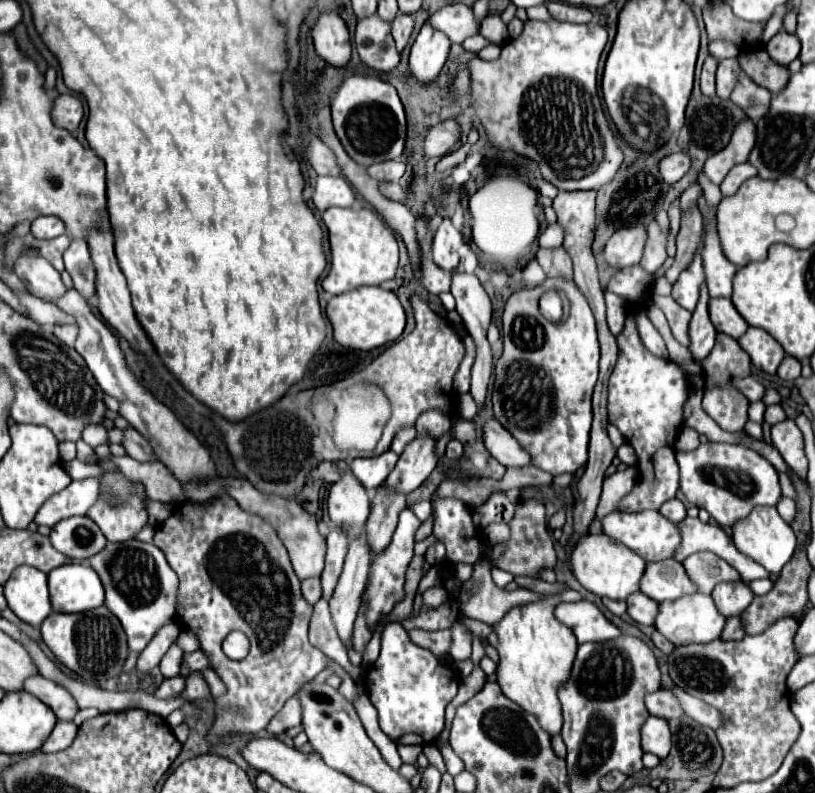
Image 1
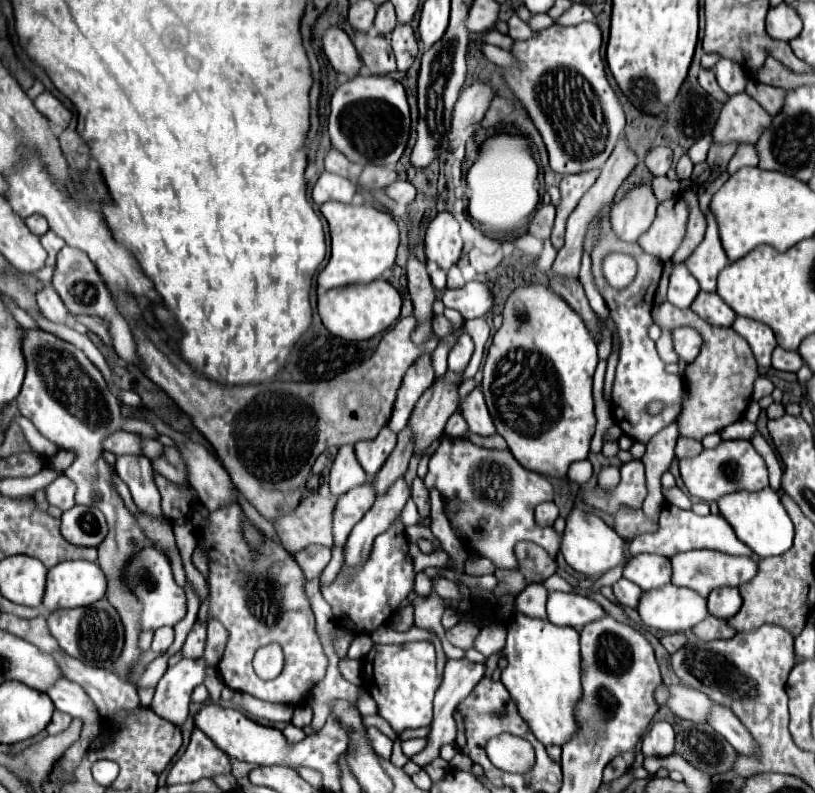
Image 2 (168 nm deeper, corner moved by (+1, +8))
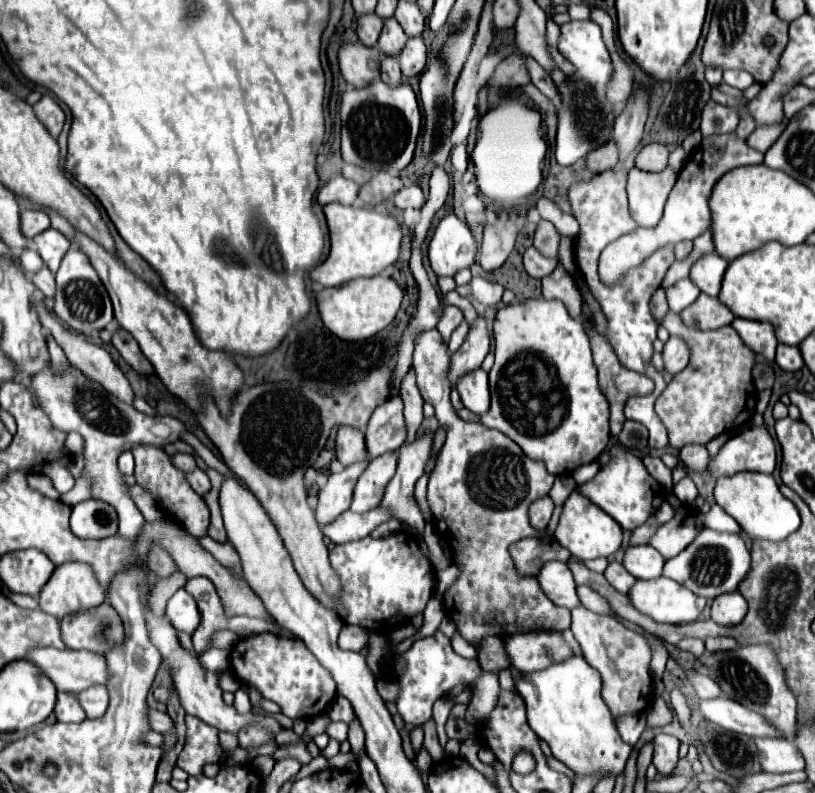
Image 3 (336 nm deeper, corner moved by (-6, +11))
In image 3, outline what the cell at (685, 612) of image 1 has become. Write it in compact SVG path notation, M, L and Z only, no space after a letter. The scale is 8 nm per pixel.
M664 576L656 580L636 580L628 594L634 608L662 624L688 624L698 620L706 598Z

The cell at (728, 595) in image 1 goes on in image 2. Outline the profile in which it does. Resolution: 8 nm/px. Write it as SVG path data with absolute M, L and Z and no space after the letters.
M719 587L713 589L709 599L707 599L707 611L713 617L721 617L721 619L731 619L739 609L741 609L741 595L737 587Z

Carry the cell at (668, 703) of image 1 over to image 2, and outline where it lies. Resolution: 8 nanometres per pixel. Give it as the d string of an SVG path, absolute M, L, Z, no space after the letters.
M669 687L671 699L667 707L681 719L705 723L705 715L709 715L709 707L713 707L713 701L705 697L701 691L689 689L689 687Z

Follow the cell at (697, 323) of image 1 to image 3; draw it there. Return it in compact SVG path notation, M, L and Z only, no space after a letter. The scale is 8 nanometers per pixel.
M670 336L670 340L664 346L662 356L664 356L664 362L666 362L666 370L670 374L678 374L680 370L686 368L688 360L690 360L690 348L682 338Z

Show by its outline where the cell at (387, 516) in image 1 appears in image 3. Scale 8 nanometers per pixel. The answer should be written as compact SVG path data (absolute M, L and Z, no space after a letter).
M408 372L402 380L402 388L400 388L400 396L404 400L404 420L406 420L406 430L408 430L408 436L406 436L406 444L414 442L416 440L416 434L420 430L420 424L422 424L422 396L420 396L420 390L416 386L416 376L414 372Z

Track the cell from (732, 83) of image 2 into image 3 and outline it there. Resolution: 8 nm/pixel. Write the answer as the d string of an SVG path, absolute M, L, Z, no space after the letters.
M724 70L724 82L738 90L746 90L750 84L754 84L754 78L744 70Z

